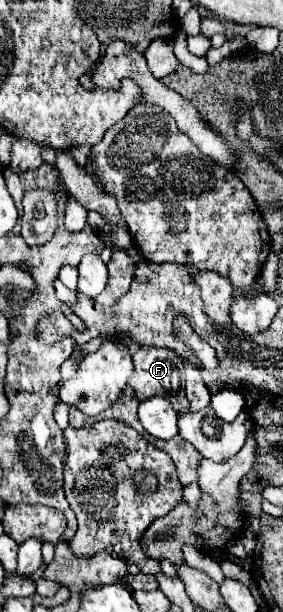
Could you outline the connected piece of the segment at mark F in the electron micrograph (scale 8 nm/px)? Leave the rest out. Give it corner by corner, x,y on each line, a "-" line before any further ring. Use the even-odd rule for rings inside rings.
140,348
134,356
134,376
130,378
128,386
136,392
138,400
146,400
150,396
164,396
170,400
174,410
186,412
188,410
188,398
184,392
184,362
182,358
168,348

